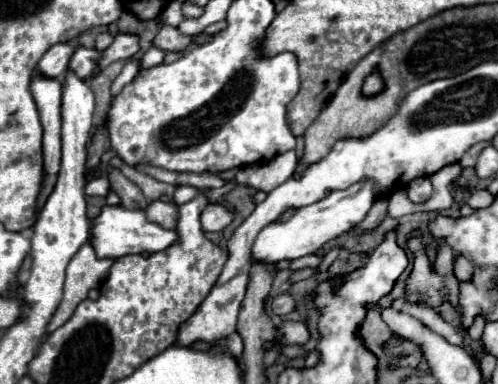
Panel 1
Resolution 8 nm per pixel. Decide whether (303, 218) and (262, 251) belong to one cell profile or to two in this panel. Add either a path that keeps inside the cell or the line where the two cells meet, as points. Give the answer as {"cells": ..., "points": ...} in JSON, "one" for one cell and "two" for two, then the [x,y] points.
{"cells":"one","points":[[283,240]]}

